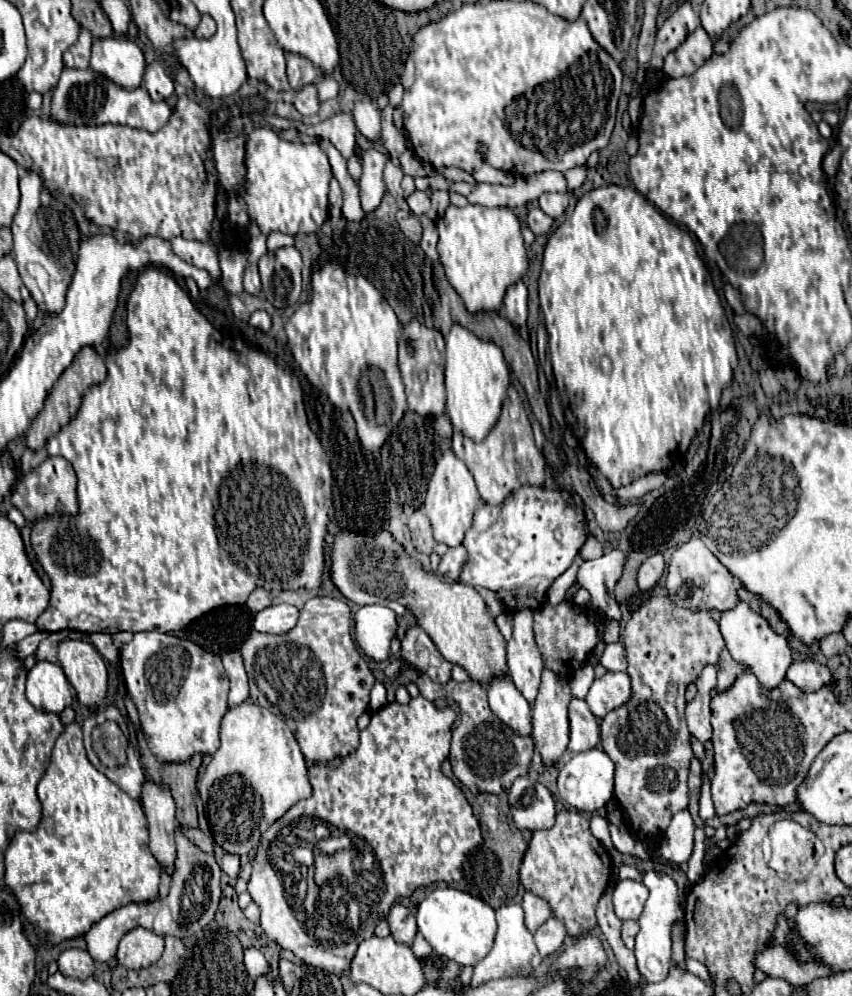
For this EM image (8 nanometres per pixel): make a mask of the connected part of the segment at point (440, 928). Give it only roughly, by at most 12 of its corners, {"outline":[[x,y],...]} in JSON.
{"outline":[[452,887],[416,913],[438,955],[476,965],[496,935],[494,909]]}

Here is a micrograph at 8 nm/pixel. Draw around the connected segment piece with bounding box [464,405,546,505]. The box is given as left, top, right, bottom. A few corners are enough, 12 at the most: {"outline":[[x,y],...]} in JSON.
{"outline":[[504,405],[484,441],[464,443],[480,497],[500,505],[544,485],[546,461],[528,419]]}

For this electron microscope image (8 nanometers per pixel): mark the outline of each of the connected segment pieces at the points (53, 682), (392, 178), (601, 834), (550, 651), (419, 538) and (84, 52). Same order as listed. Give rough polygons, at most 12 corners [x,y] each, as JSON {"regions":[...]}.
{"regions":[[[38,661],[28,671],[26,697],[60,715],[72,685],[60,665]],[[386,163],[384,181],[388,191],[398,199],[402,191],[402,169]],[[600,815],[590,819],[590,831],[606,849],[610,841],[608,821]],[[570,601],[534,611],[544,663],[570,677],[598,641],[616,643],[620,623],[602,627]],[[422,511],[410,517],[410,533],[418,551],[436,547],[430,519]],[[82,29],[78,41],[64,53],[70,69],[88,69],[92,35]]]}

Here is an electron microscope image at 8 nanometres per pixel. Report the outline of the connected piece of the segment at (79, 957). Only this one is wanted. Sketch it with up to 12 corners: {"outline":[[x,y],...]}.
{"outline":[[66,949],[58,957],[60,973],[76,979],[94,975],[88,951]]}

